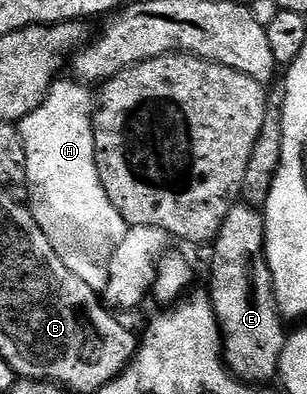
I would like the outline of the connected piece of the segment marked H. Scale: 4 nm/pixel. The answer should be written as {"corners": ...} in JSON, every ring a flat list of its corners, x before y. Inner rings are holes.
{"corners":[[56,80,45,101,18,123,30,166,29,205,65,264,85,284,103,292,107,288,113,254,129,227,113,200,109,200,99,171,93,94,82,81,63,81]]}

